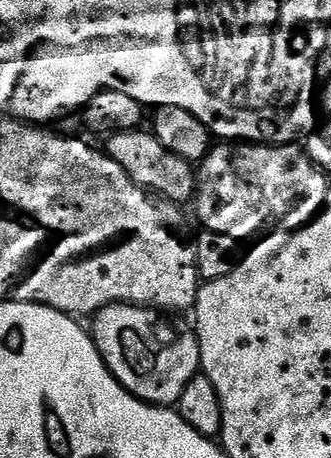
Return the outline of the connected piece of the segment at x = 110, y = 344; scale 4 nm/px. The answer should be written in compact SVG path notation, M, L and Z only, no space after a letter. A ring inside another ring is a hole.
M106 305L94 314L89 332L107 370L127 392L149 405L175 407L181 391L189 387L189 379L200 372L199 341L194 328L171 326L163 317L166 316L160 310L142 305Z

